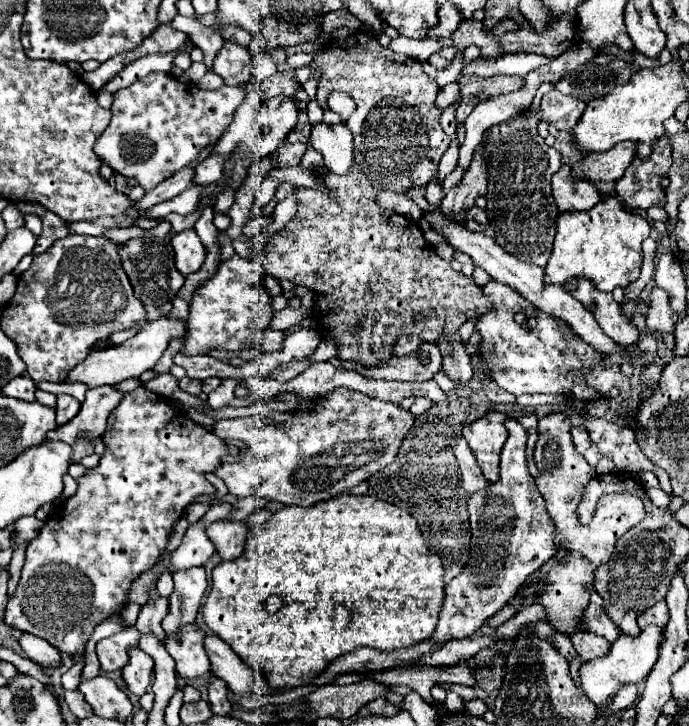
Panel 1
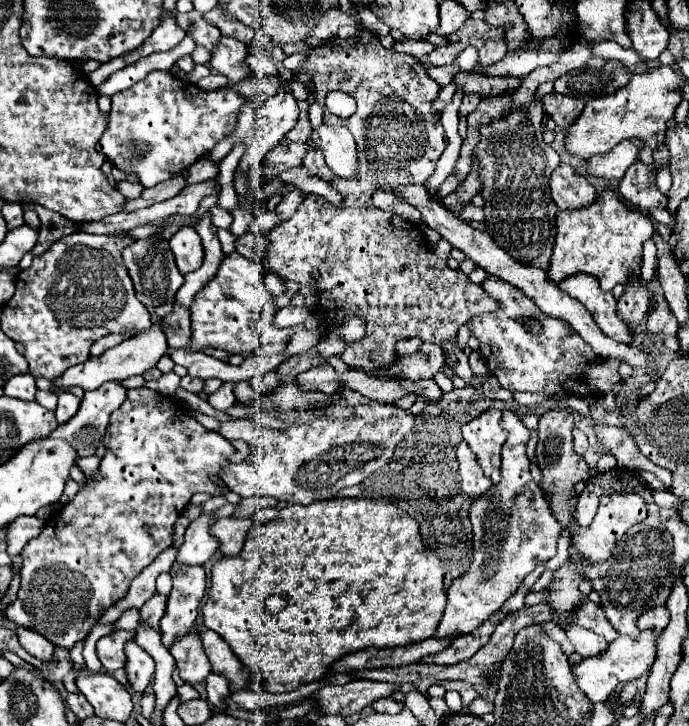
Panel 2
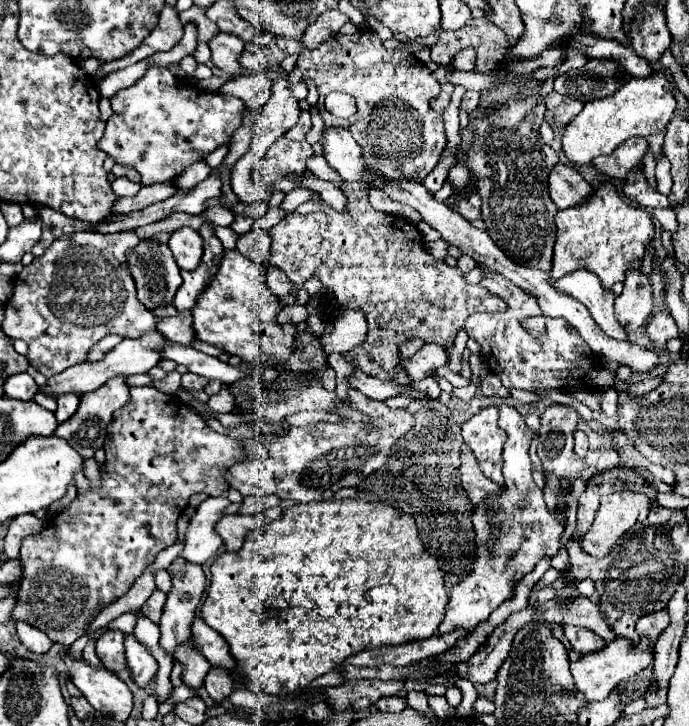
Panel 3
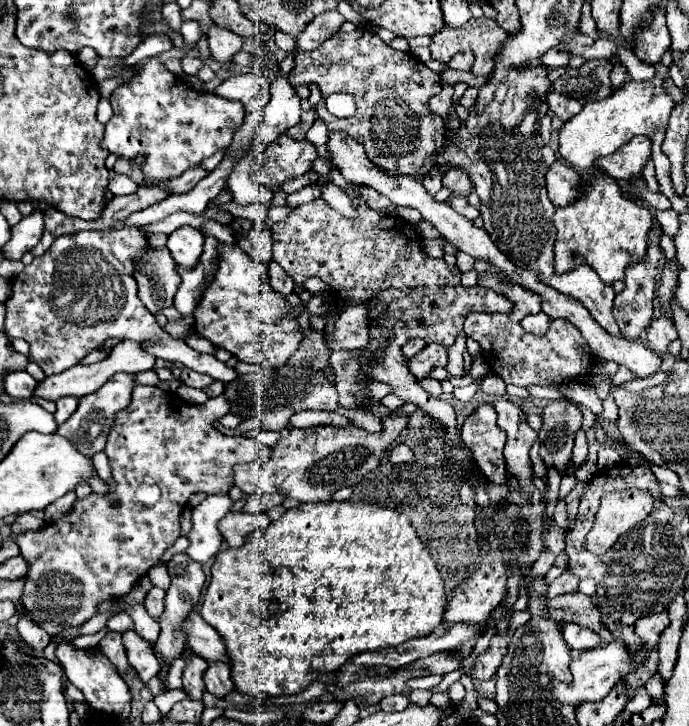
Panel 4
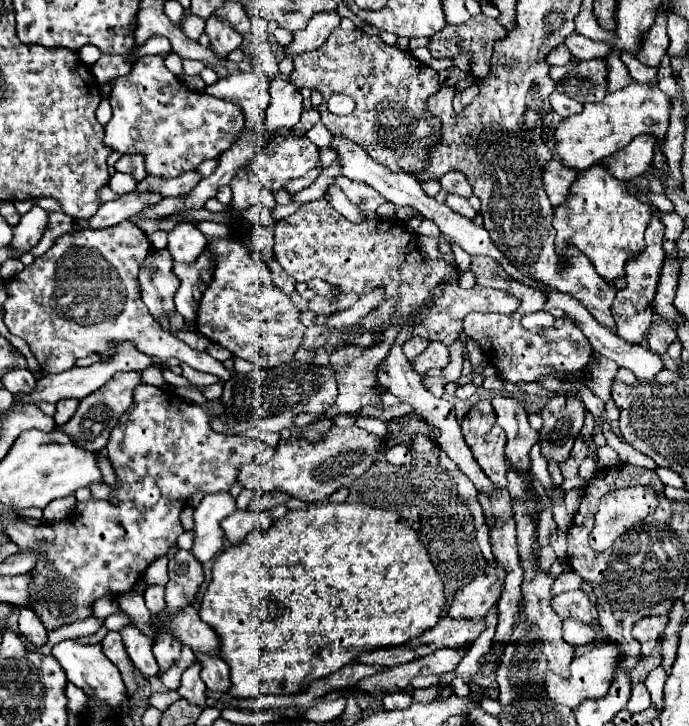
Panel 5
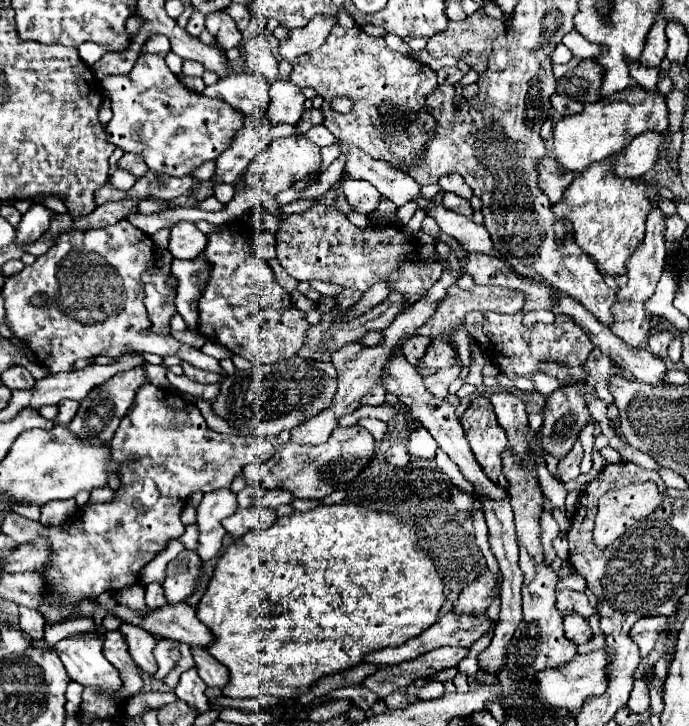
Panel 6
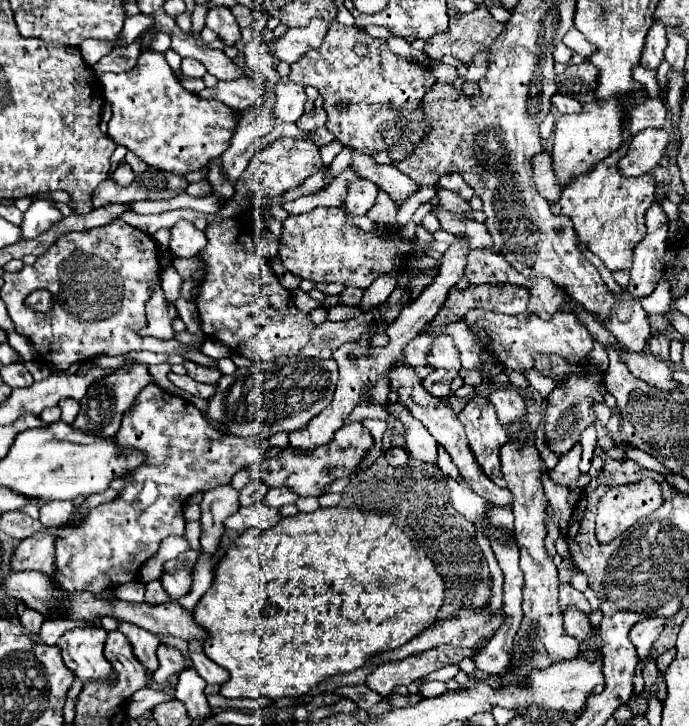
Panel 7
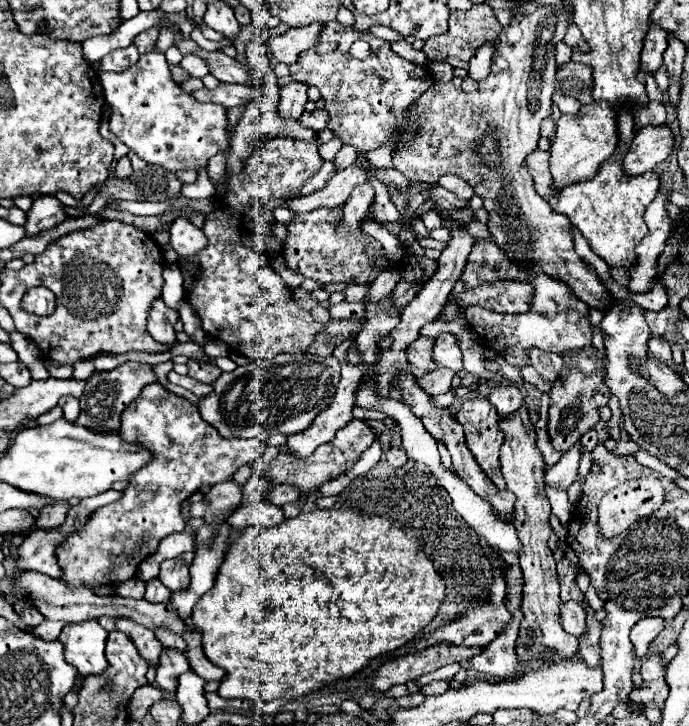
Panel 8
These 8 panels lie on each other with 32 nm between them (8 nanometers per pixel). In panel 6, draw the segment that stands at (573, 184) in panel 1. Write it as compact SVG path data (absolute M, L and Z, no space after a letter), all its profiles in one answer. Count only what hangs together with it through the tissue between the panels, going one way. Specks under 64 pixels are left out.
M544 158L540 164L540 188L550 198L552 204L558 204L564 198L566 188L574 180L572 172L560 172L560 166L554 158Z

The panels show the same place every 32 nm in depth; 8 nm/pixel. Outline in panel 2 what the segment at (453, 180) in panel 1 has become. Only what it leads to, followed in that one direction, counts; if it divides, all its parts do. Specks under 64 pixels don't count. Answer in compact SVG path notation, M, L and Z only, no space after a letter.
M450 174L438 190L439 200L441 201L450 194L450 192L453 192L457 188L458 184L459 182L457 176L455 174Z

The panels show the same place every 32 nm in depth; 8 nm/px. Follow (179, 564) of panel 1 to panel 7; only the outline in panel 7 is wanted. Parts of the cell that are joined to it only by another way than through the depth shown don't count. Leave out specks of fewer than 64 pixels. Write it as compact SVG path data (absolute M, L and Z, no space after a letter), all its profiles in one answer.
M230 484L214 488L212 492L204 492L200 502L200 554L214 556L218 552L220 538L224 534L222 520L232 516L238 508L238 492Z

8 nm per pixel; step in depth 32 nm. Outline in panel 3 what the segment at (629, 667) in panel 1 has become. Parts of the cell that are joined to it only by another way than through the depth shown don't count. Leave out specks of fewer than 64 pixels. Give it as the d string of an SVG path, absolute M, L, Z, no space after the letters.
M640 636L640 642L632 642L628 638L616 638L604 648L604 652L594 652L592 656L582 656L580 660L572 662L570 670L576 682L576 690L584 694L588 702L598 702L598 700L608 698L610 692L620 688L632 676L648 668L652 660L654 660L654 644L648 636Z

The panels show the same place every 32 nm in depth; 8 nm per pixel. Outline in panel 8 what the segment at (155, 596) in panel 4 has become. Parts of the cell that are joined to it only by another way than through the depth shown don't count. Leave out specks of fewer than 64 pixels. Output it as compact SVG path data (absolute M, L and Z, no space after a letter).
M150 580L146 582L146 596L148 602L168 602L168 590L164 588L164 584L160 584L160 580Z

